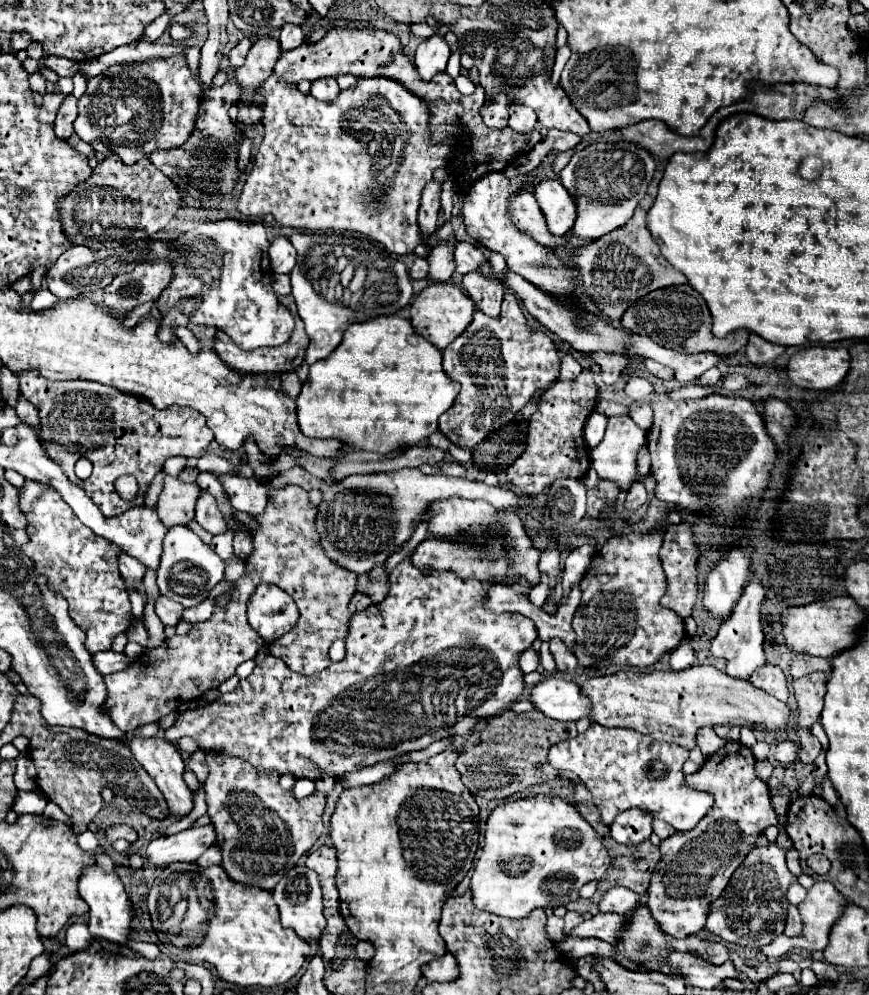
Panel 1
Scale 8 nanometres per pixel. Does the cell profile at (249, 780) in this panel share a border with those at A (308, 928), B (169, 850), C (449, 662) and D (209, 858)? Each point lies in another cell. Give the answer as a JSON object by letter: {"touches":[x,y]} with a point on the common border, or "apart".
{"A":{"touches":[283,876]},"B":{"touches":[214,832]},"C":{"touches":[245,759]},"D":{"touches":[220,851]}}

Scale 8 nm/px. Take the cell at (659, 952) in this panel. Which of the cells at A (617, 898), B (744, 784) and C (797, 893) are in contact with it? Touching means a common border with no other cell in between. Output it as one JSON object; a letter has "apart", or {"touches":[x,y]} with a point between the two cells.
{"A":{"touches":[635,908]},"B":{"touches":[653,918]},"C":"apart"}

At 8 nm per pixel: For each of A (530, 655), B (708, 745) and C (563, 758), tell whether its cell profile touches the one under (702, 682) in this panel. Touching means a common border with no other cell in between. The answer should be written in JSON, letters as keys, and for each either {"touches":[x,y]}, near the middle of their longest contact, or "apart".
{"A":"apart","B":{"touches":[698,729]},"C":{"touches":[643,733]}}

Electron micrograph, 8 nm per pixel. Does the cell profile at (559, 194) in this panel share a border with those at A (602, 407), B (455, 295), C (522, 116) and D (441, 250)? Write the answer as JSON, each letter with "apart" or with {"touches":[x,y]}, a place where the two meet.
{"A":"apart","B":"apart","C":"apart","D":"apart"}

